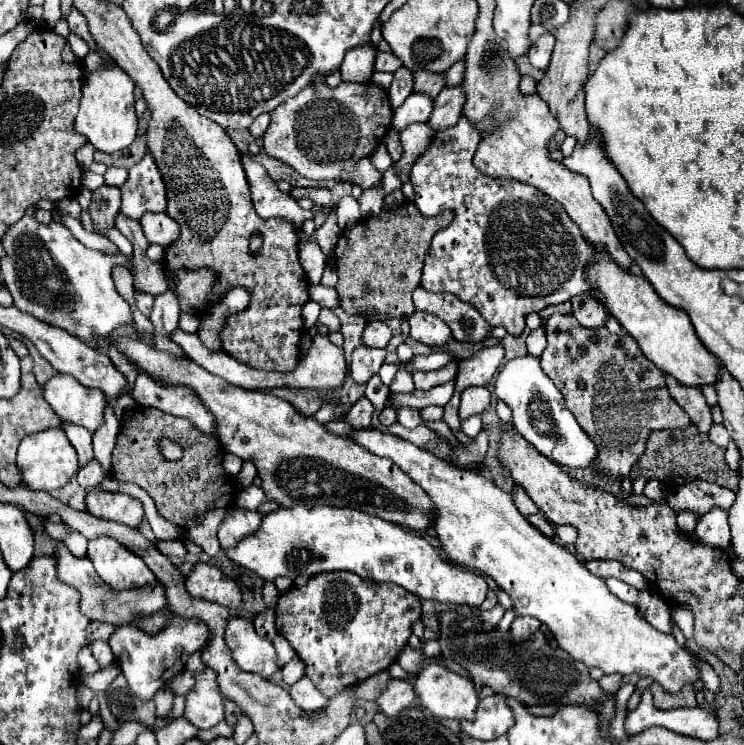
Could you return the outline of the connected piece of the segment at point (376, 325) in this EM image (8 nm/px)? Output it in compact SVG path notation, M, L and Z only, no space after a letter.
M373 320L367 324L367 328L363 332L363 342L365 342L365 346L371 346L371 348L385 348L389 344L391 336L393 336L393 332L385 322Z

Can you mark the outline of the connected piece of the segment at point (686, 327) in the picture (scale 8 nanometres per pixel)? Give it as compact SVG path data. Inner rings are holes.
M597 252L595 260L591 260L591 264L587 266L587 280L595 284L595 290L601 294L601 302L605 304L607 312L617 318L617 322L635 338L643 354L661 372L675 376L679 384L693 388L701 388L705 384L713 386L717 382L721 368L719 358L701 344L689 316L683 310L663 302L645 278L623 272L623 268L611 264L611 260L603 256L603 252Z

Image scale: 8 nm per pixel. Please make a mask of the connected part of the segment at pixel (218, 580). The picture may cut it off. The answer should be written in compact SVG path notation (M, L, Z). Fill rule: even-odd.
M197 562L191 574L185 578L185 586L191 592L191 596L223 604L229 610L235 610L241 604L241 590L237 582L225 576L213 564Z

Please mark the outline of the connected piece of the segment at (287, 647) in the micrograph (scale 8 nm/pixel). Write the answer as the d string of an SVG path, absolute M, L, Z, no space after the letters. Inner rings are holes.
M275 636L273 644L275 644L275 652L277 652L275 662L277 662L279 668L283 668L295 656L295 650L291 648L291 644L287 644L287 640L283 640L283 636Z

